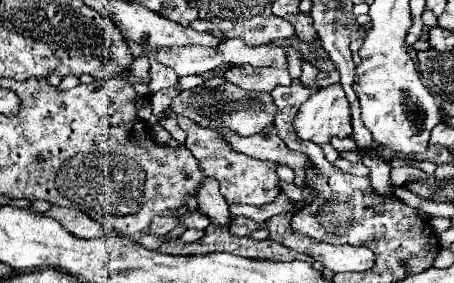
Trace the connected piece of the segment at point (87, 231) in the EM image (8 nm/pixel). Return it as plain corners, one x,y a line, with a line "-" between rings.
52,205
52,209
46,211
46,215
56,219
56,221
60,221
62,227
66,227
66,231
74,233
76,237
94,239
94,237
106,235
106,227
104,225
100,225
94,219
90,219
86,213
82,213
78,209
68,209
68,207

